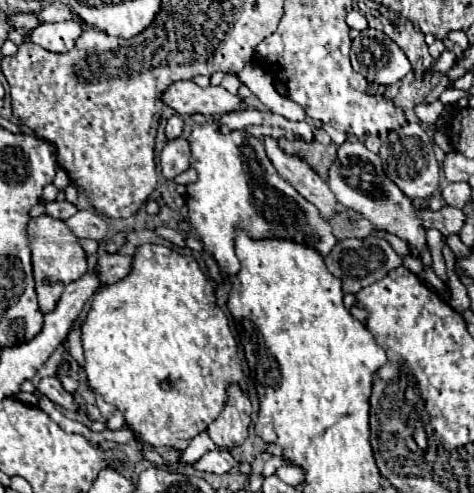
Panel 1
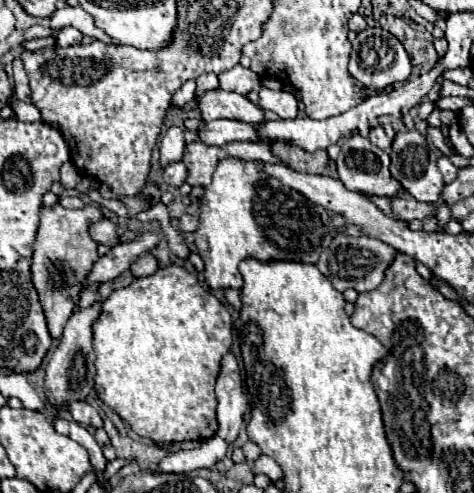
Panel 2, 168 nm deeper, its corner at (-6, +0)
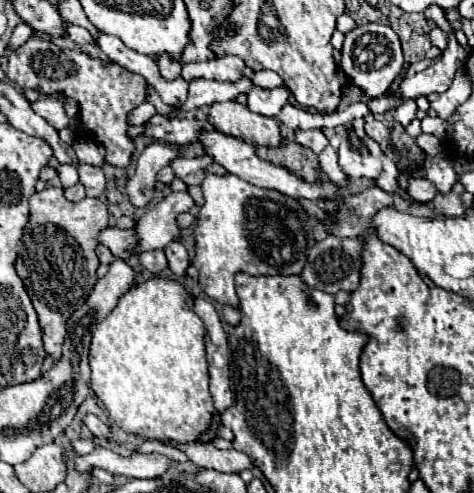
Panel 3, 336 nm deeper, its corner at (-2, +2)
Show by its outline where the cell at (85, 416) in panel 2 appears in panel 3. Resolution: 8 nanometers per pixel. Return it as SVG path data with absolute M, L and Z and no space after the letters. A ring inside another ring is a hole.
M86 415L84 425L98 437L98 439L110 439L110 427L104 425L96 415Z

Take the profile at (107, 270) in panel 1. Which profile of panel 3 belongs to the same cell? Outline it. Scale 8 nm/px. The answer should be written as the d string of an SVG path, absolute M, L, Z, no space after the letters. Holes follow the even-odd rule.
M156 249L156 251L144 251L144 253L140 255L140 261L142 261L142 265L144 265L150 273L154 273L154 275L162 273L162 271L168 267L166 255L164 255L162 249Z

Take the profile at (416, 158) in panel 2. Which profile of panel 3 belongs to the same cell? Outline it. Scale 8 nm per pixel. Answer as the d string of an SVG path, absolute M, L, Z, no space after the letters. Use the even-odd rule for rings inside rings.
M410 177L408 179L408 193L420 203L428 203L428 201L434 199L434 195L438 191L428 179L414 179L414 177Z

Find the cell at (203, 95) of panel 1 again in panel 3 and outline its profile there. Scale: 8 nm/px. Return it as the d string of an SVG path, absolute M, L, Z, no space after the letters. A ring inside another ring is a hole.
M236 101L214 103L210 109L208 121L218 131L240 137L254 147L280 147L282 145L282 135L280 135L280 127L276 119L256 115L248 107Z

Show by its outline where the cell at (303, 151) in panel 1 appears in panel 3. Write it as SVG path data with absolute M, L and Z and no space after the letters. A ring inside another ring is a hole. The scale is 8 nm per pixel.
M279 122L283 138L280 149L268 149L268 147L256 147L256 155L264 161L270 161L274 165L280 165L288 169L290 173L298 175L300 179L314 183L320 177L320 165L314 151L302 147L295 142L294 131L288 129Z

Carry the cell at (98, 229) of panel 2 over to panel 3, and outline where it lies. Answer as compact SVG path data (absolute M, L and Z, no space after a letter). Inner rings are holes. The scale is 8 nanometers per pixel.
M116 227L104 229L104 233L100 233L98 239L102 245L106 245L112 251L114 257L122 257L122 259L132 257L134 247L138 243L134 229L116 229Z

